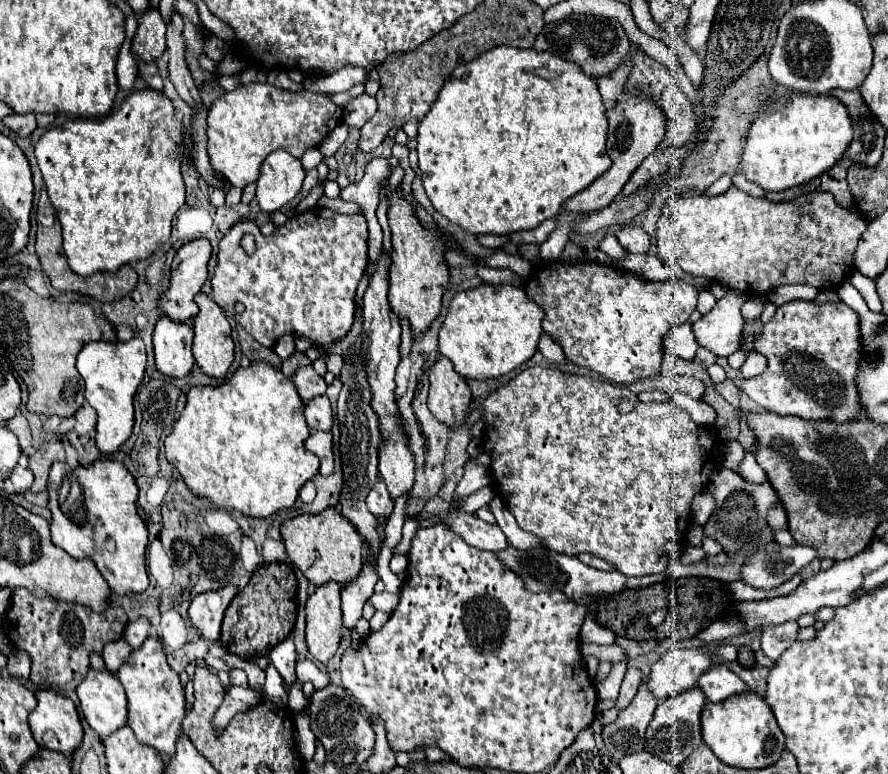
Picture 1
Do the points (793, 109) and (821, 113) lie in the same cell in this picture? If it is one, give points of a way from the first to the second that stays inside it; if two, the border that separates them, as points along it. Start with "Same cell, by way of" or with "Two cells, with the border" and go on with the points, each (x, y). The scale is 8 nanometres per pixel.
Same cell, by way of (806, 116)

